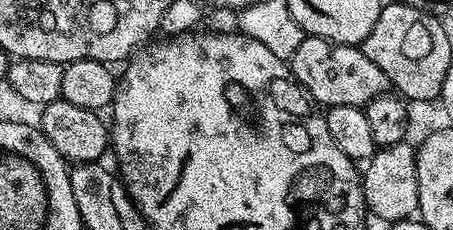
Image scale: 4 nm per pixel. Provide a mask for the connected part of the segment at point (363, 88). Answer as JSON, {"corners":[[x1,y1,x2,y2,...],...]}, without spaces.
{"corners":[[316,35,304,37,289,60,289,66,304,91,324,108,337,105,366,108,369,101,384,94,389,87,385,73,381,73,381,69,377,69,377,65,373,65,373,61,365,57,362,46,334,43]]}

